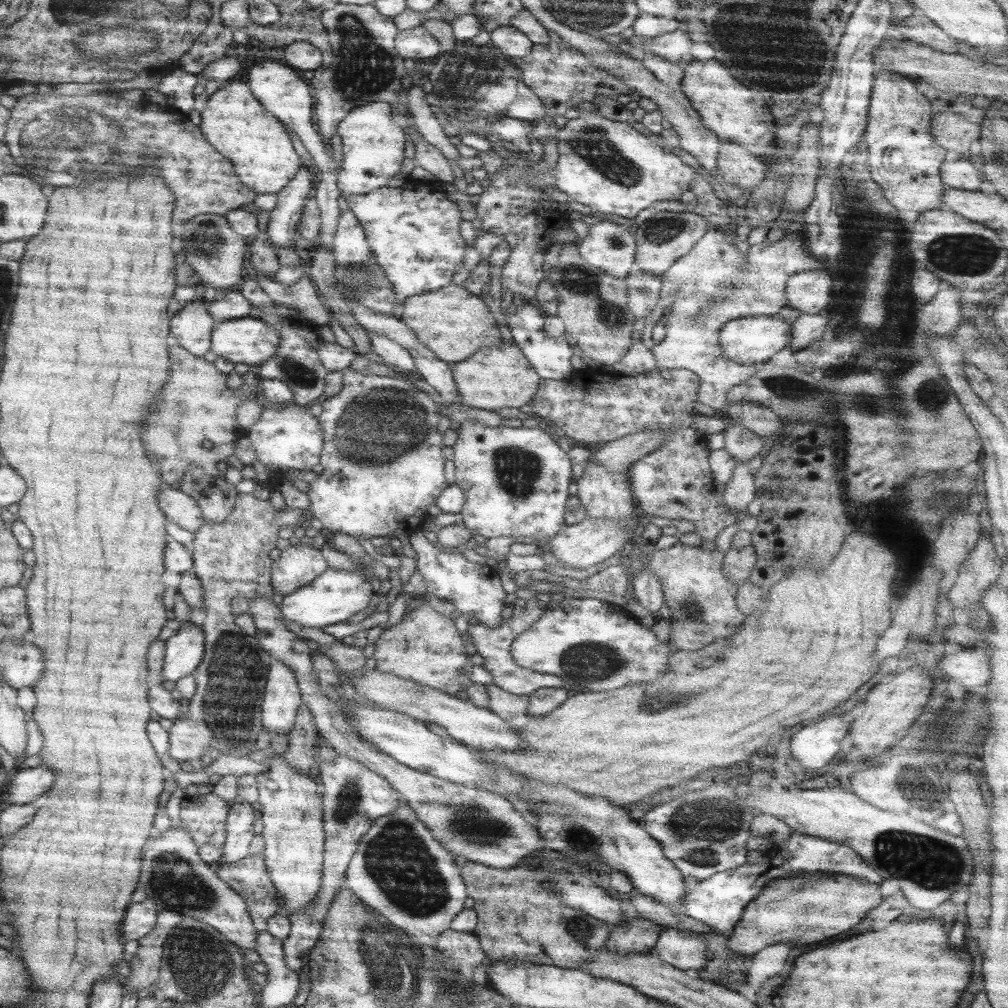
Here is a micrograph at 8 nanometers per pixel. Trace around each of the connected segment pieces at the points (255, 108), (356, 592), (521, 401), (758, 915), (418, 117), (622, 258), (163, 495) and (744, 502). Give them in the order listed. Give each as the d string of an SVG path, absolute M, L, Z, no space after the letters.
M232 82L220 85L219 89L207 99L206 107L201 114L201 128L205 139L216 148L225 159L231 160L235 175L245 187L251 188L257 194L276 194L288 184L305 162L298 156L287 128L270 114L262 103L252 94L249 84Z
M361 567L349 571L327 568L310 584L299 588L296 592L284 595L282 601L282 620L304 625L310 628L322 629L330 624L346 622L350 616L367 610L369 604L375 602L377 594L372 589L370 580L363 578Z
M500 343L496 348L484 348L470 358L455 363L453 379L460 404L480 410L520 408L530 405L536 395L541 378L532 368L521 348L513 343Z
M804 874L774 880L744 908L742 917L728 933L728 950L752 956L776 942L798 944L800 938L800 944L812 944L850 930L880 902L880 884L868 884L868 880L858 880L850 876L818 874L814 878L812 874Z
M412 85L406 92L407 110L415 122L415 129L428 144L435 146L448 160L455 160L460 157L458 149L448 141L449 136L442 129L441 119L436 117L434 107L428 104L425 96L425 88L419 85Z
M613 221L592 222L577 247L585 263L610 276L623 279L636 269L636 237Z
M163 486L157 501L166 520L174 522L187 532L196 533L205 523L196 501L176 487Z
M737 464L725 479L725 490L722 493L724 503L734 512L744 511L755 499L755 475L750 473L748 464Z

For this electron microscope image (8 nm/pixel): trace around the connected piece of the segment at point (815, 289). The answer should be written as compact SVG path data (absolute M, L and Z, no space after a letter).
M826 268L788 277L785 286L787 305L802 315L824 312L831 300L832 278L833 270Z

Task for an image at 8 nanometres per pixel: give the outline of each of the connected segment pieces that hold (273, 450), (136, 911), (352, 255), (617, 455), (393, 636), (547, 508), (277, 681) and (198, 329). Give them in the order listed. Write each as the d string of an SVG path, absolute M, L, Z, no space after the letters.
M295 403L288 404L288 406L282 406L282 408L268 408L263 405L262 414L256 424L252 424L244 436L248 438L248 441L252 443L254 453L256 453L257 461L266 466L266 469L270 471L270 479L272 474L276 476L284 476L284 472L292 471L312 471L314 466L319 464L320 453L324 445L324 432L320 430L320 424L318 424L317 417L310 414L306 407L300 407Z
M146 899L140 904L132 904L126 910L124 924L122 924L122 940L136 940L144 938L148 932L154 929L156 918L160 910L152 900Z
M341 210L331 250L334 253L338 266L344 269L365 266L367 260L372 258L371 248L367 243L364 229L352 211Z
M662 431L630 433L597 447L593 452L593 460L610 473L628 473L634 462L664 444L664 436L666 433Z
M425 601L418 605L416 609L409 609L399 623L388 629L383 629L380 634L372 656L376 661L375 670L387 672L398 677L398 679L412 681L419 686L427 686L428 688L448 693L448 696L456 696L465 687L465 680L461 677L458 670L466 666L468 654L464 649L465 635L456 629L454 619L454 615L444 616L436 612L436 609Z
M464 422L457 430L458 440L451 446L454 450L453 462L456 466L456 480L465 491L465 501L462 510L463 525L473 535L485 539L497 537L528 537L536 541L552 539L562 531L564 510L568 500L568 486L572 483L572 466L565 450L555 442L547 430L536 428L508 428L508 426L490 426Z
M279 660L268 666L266 686L261 697L261 717L263 729L271 736L289 734L296 720L301 701L300 687L296 676Z
M205 302L184 304L176 316L171 318L170 330L178 338L178 344L193 355L202 357L211 350L211 334L216 325Z

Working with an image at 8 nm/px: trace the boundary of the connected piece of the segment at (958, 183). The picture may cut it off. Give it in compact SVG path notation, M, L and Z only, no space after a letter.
M969 158L945 161L940 167L940 176L946 189L956 188L968 191L980 191L980 183L985 177Z

